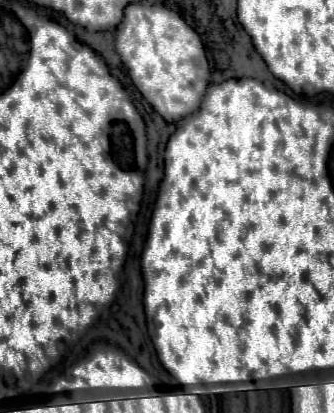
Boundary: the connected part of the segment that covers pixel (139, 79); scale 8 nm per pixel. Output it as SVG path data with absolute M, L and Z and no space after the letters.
M128 4L124 12L124 20L116 30L116 52L120 54L122 62L128 66L130 78L134 80L136 88L144 94L144 98L154 106L154 110L166 122L176 122L200 108L200 100L210 82L210 64L200 34L192 26L188 26L180 14L172 12L166 6L154 6L148 10L142 4Z

